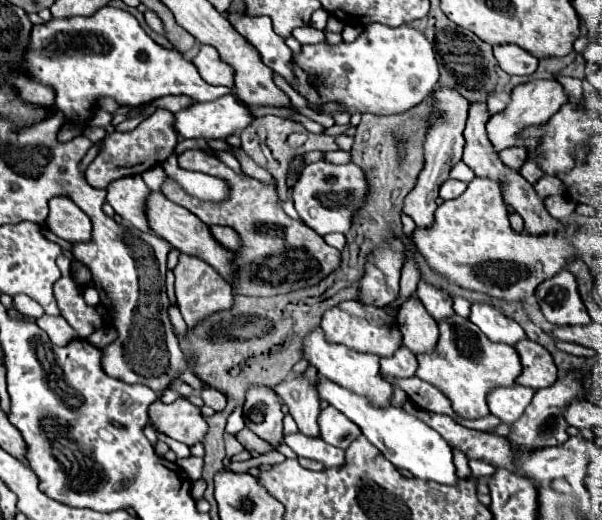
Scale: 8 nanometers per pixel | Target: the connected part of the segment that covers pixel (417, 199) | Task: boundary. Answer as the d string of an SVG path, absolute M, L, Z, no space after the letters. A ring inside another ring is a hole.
M438 88L434 96L436 96L436 112L434 112L436 118L432 122L432 128L428 130L424 144L424 168L422 174L418 176L414 190L404 198L404 212L414 218L416 226L430 226L436 210L438 188L442 186L442 182L448 180L450 168L462 160L462 148L464 148L462 130L468 118L468 102L456 90L446 90L446 88Z

